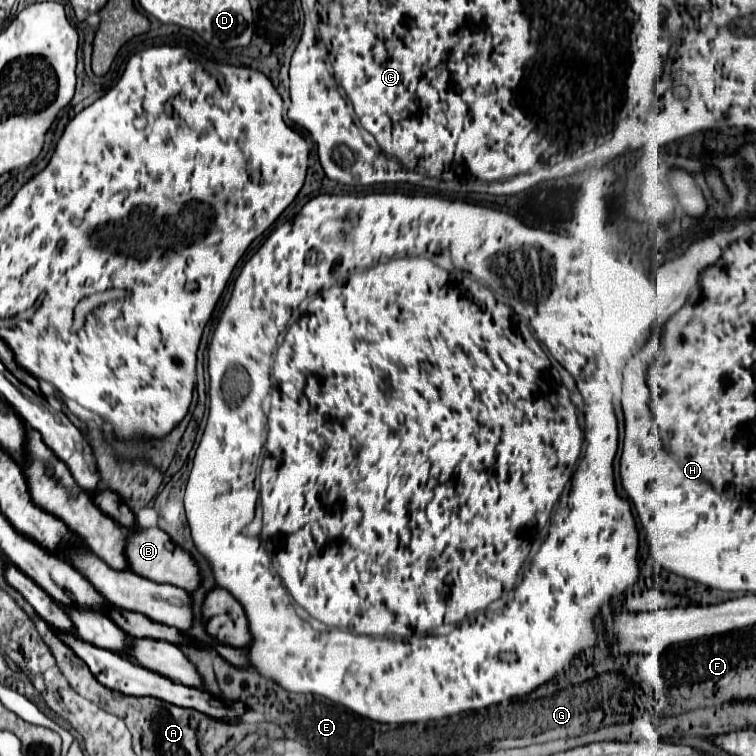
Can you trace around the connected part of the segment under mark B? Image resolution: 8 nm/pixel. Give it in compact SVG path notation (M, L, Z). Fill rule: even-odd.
M136 529L136 533L126 537L126 557L134 573L148 577L156 583L176 585L188 593L200 587L200 571L196 559L186 549L176 545L162 529Z

